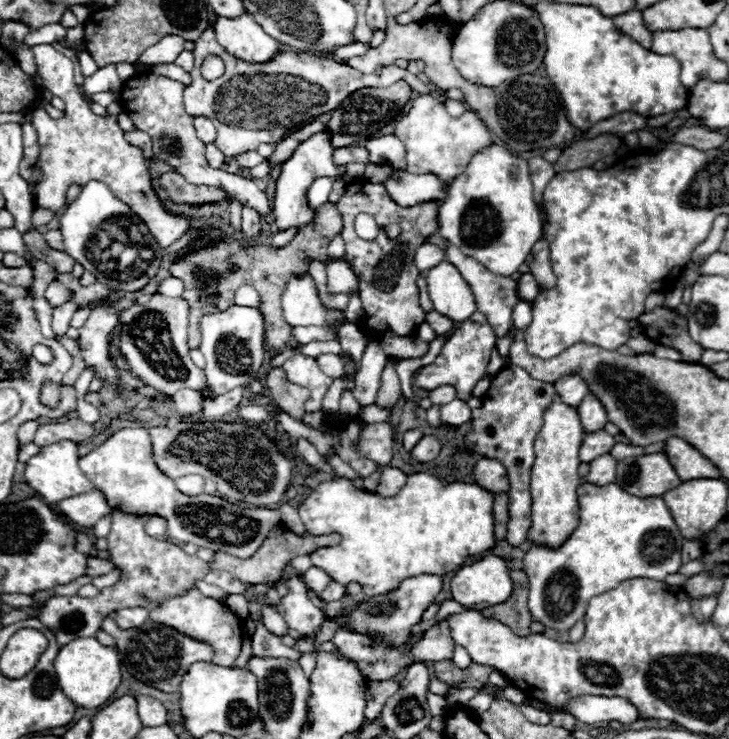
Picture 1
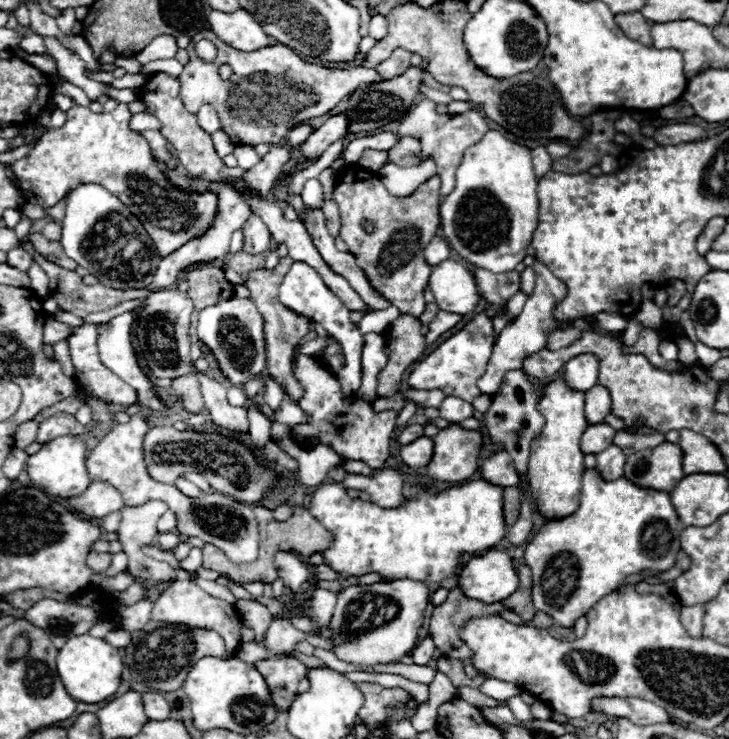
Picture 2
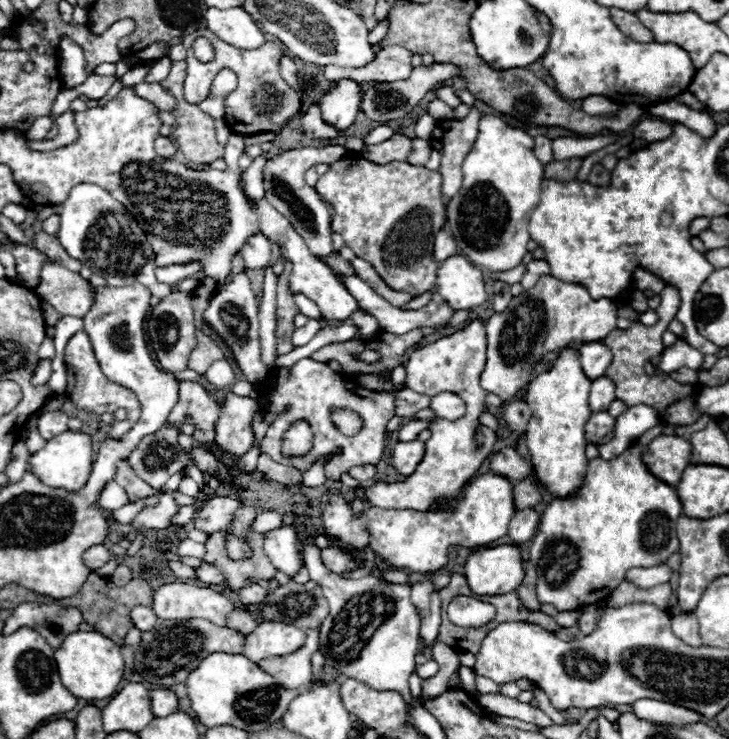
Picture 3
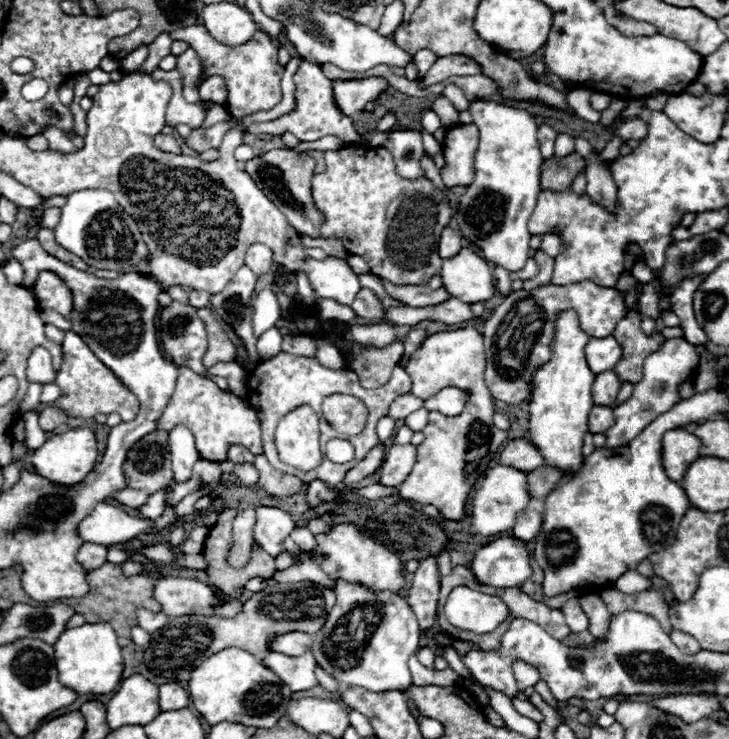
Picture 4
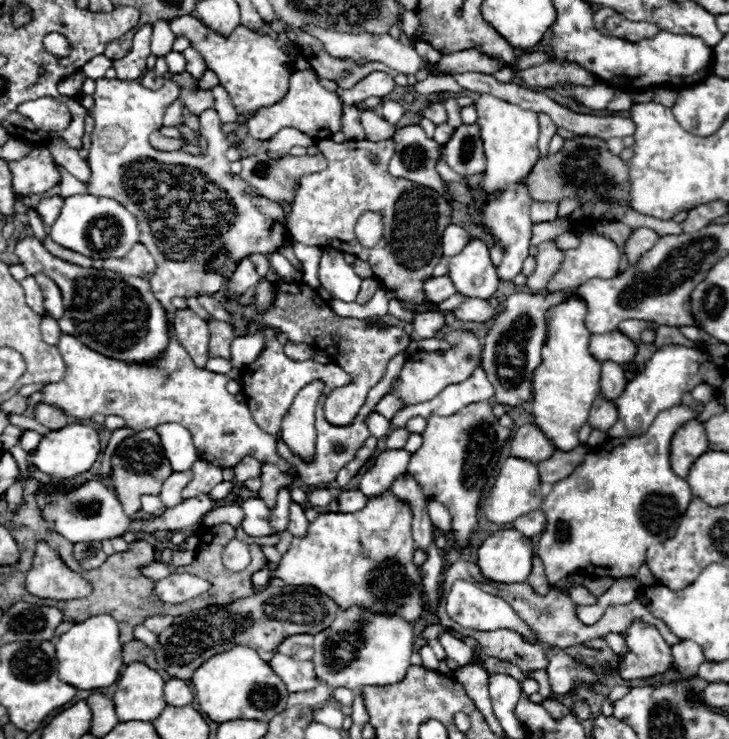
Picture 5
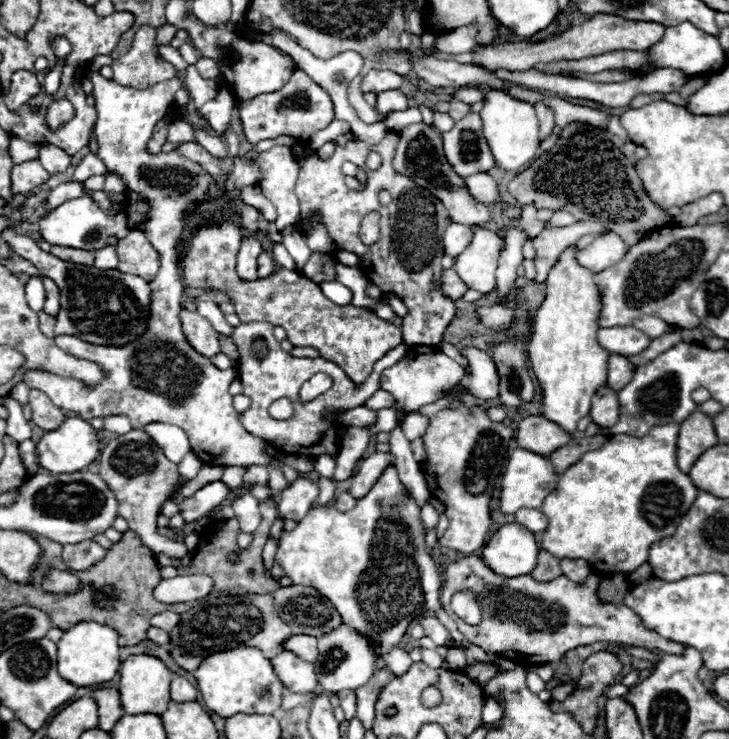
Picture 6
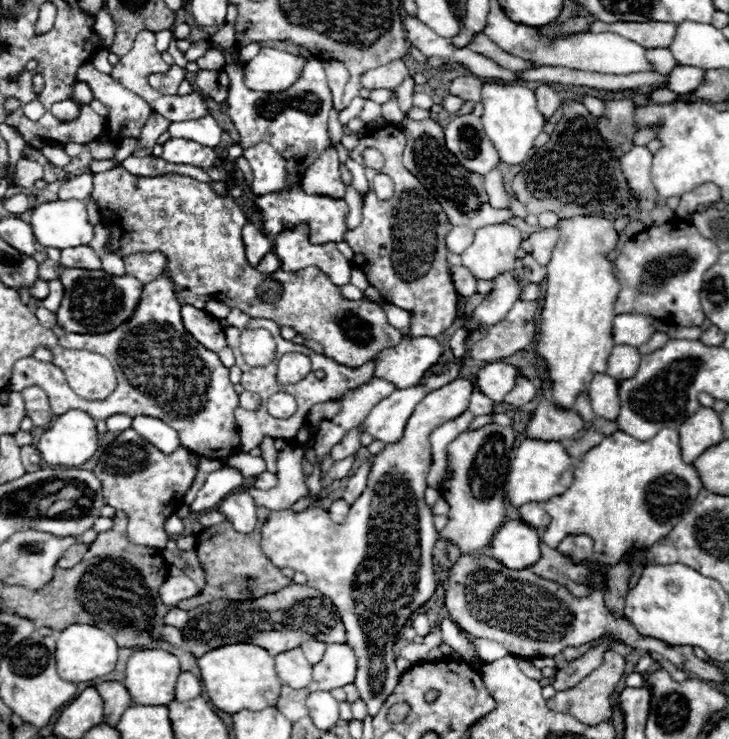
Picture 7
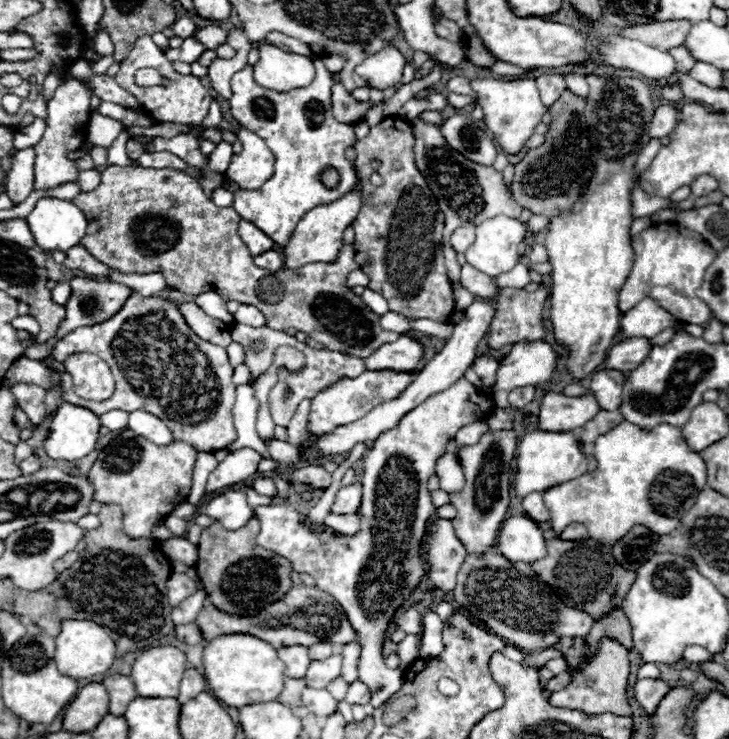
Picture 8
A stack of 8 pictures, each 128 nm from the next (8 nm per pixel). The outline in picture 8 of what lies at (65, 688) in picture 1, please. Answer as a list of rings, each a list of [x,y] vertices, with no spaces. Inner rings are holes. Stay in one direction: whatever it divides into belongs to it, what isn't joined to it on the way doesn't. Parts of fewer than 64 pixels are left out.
[[[62,620],[62,630],[56,636],[56,666],[60,674],[70,678],[90,678],[110,670],[116,658],[116,644],[106,630],[88,620]]]

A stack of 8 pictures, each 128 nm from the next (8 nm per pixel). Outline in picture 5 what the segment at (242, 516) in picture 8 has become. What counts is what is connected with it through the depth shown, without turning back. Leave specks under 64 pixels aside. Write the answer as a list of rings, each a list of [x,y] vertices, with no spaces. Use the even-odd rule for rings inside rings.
[[[250,498],[242,504],[242,510],[246,514],[244,518],[244,532],[248,536],[254,536],[254,538],[260,538],[260,536],[272,536],[274,534],[274,528],[270,526],[270,516],[272,516],[272,510],[260,500],[260,498]]]

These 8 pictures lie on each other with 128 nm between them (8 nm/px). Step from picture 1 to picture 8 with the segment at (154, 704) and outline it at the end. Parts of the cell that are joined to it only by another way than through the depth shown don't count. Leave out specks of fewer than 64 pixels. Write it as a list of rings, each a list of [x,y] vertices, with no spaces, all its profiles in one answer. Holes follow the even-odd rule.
[[[188,668],[188,670],[184,672],[184,676],[182,676],[180,694],[178,694],[176,700],[178,700],[180,704],[184,704],[184,702],[196,698],[196,696],[198,696],[200,692],[204,692],[204,690],[206,690],[206,680],[204,680],[204,676],[202,676],[198,670]]]

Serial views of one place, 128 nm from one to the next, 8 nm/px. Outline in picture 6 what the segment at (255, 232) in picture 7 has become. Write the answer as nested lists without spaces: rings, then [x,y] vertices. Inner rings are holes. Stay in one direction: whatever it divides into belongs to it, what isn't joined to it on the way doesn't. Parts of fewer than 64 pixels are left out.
[[[248,236],[242,240],[242,246],[240,246],[240,252],[236,258],[236,268],[238,268],[236,272],[242,280],[258,280],[256,258],[262,250],[264,250],[262,244],[254,236]]]

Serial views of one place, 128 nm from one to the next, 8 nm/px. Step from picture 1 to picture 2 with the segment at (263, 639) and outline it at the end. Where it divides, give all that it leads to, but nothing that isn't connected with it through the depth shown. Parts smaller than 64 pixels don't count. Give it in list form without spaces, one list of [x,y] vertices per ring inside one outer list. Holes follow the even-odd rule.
[[[238,600],[236,610],[238,610],[238,616],[242,618],[242,622],[254,630],[256,640],[262,640],[268,630],[268,624],[272,622],[272,614],[254,600]],[[290,652],[290,654],[278,654],[278,658],[298,658],[302,664],[306,664],[308,668],[320,668],[320,666],[326,666],[320,658],[316,658],[316,656],[306,656],[306,654],[302,654],[302,652]]]

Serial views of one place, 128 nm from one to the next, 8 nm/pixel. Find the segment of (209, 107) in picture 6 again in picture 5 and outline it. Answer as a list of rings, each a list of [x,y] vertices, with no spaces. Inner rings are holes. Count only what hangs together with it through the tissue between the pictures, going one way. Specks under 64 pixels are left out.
[[[118,78],[96,80],[96,92],[92,96],[94,106],[90,110],[94,118],[94,128],[90,134],[92,146],[86,158],[90,166],[90,180],[86,182],[88,192],[114,198],[130,214],[134,214],[140,230],[140,242],[144,242],[144,246],[156,258],[156,270],[150,276],[150,284],[154,296],[162,302],[168,320],[172,320],[176,312],[176,308],[170,304],[174,296],[184,296],[186,292],[214,294],[228,282],[226,274],[210,268],[210,262],[220,254],[226,254],[230,260],[240,262],[254,252],[272,254],[286,240],[290,240],[290,232],[286,226],[282,226],[272,218],[266,218],[258,210],[258,206],[252,204],[250,200],[252,194],[260,192],[246,180],[242,180],[240,174],[234,174],[230,170],[230,160],[226,158],[226,150],[232,146],[232,140],[228,140],[220,132],[220,120],[214,108],[204,111],[198,118],[200,132],[210,142],[210,154],[192,156],[186,152],[160,152],[150,146],[150,132],[162,128],[164,112],[179,94],[180,87],[172,80],[164,80],[164,84],[156,90],[144,88],[140,80],[118,80]],[[166,256],[186,256],[186,260],[168,260]],[[170,332],[164,356],[154,366],[128,366],[124,362],[114,362],[112,358],[102,358],[102,354],[90,350],[70,334],[60,336],[58,350],[66,364],[66,376],[40,390],[46,404],[52,404],[80,420],[90,418],[92,414],[116,414],[122,416],[134,430],[178,422],[194,434],[194,446],[198,452],[218,460],[214,464],[234,466],[242,456],[250,454],[258,462],[276,464],[290,476],[298,476],[292,466],[276,456],[274,436],[264,434],[256,426],[250,408],[240,404],[236,396],[226,390],[226,382],[234,380],[238,370],[234,368],[228,374],[214,374],[204,368],[196,368],[188,352],[174,338],[174,332]]]

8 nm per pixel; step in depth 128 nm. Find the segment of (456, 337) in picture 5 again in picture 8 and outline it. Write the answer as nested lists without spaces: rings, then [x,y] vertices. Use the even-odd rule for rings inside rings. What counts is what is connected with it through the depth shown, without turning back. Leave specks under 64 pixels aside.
[[[402,334],[398,340],[380,346],[372,356],[364,358],[366,368],[370,370],[396,370],[396,372],[414,372],[422,360],[424,346],[418,338]]]

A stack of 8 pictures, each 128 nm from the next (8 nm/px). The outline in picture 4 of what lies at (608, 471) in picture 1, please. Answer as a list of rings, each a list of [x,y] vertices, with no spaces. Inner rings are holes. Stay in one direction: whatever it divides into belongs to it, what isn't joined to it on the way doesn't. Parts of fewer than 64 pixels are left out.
[[[682,338],[666,340],[658,352],[650,354],[644,360],[644,378],[642,378],[642,382],[638,382],[634,386],[632,396],[624,404],[614,408],[616,424],[606,432],[606,448],[614,450],[614,448],[620,448],[620,446],[626,446],[650,422],[654,422],[656,416],[660,416],[662,412],[668,412],[680,400],[678,384],[684,382],[686,378],[690,378],[698,370],[698,364],[700,364],[700,356],[696,354],[694,346],[690,346]]]

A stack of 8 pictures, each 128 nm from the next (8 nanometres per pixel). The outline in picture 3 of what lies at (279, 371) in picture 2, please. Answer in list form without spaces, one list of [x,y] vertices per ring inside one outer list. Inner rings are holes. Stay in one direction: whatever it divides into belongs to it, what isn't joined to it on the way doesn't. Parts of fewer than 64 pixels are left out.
[[[286,262],[284,272],[278,276],[276,290],[276,356],[288,354],[292,350],[292,332],[296,330],[294,318],[298,314],[296,302],[288,292],[288,274],[292,272],[292,264]]]

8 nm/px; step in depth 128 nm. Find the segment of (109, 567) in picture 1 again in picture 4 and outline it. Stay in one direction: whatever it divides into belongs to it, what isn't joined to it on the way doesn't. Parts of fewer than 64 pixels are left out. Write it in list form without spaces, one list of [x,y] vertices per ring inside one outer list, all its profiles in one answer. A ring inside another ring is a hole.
[[[82,544],[76,558],[82,566],[86,566],[86,570],[96,570],[98,566],[102,566],[106,562],[106,554],[108,554],[108,548],[102,546],[102,544]]]

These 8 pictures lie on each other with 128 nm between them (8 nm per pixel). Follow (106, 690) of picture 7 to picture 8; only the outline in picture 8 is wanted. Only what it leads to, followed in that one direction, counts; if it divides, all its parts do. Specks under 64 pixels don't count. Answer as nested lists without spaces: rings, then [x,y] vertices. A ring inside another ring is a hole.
[[[114,674],[114,676],[104,678],[102,684],[106,686],[108,696],[110,696],[108,714],[112,714],[112,716],[122,716],[126,712],[126,706],[130,704],[130,700],[134,700],[138,696],[136,690],[134,690],[132,680],[128,676]]]

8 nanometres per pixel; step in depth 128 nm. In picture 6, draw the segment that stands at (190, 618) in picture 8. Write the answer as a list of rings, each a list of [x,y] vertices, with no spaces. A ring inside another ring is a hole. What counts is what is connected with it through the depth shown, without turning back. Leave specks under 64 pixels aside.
[[[162,612],[162,614],[156,614],[150,624],[154,628],[162,628],[162,630],[170,632],[178,622],[180,622],[180,616],[178,614],[174,614],[174,612]]]

